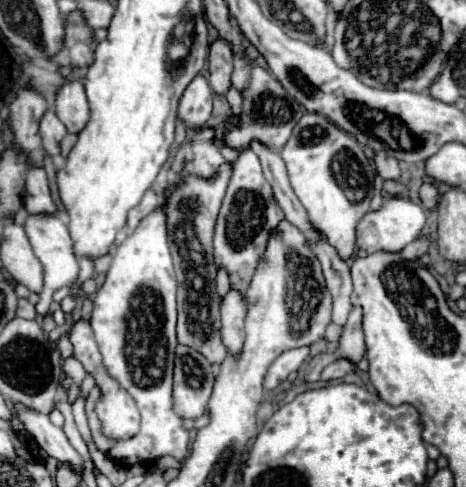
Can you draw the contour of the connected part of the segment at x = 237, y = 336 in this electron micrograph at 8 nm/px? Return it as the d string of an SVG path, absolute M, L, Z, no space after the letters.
M230 289L220 303L220 313L222 313L224 345L232 353L236 353L236 351L240 351L240 347L244 343L244 317L246 317L244 295L236 289Z

